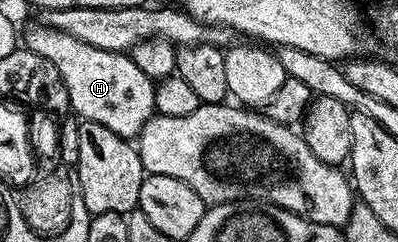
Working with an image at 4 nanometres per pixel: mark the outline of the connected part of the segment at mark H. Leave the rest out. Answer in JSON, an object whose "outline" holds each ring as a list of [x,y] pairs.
{"outline":[[[36,26],[27,30],[26,49],[37,52],[37,56],[45,56],[45,60],[49,60],[49,64],[61,72],[61,80],[69,92],[71,110],[80,119],[101,124],[117,136],[128,140],[138,139],[141,128],[156,113],[156,83],[141,68],[137,68],[126,53],[93,48],[81,40],[70,38],[68,34]]]}

